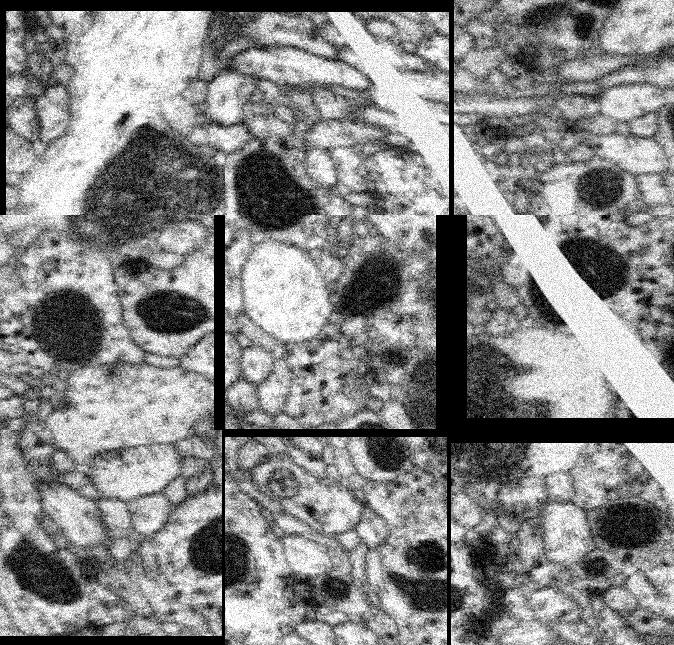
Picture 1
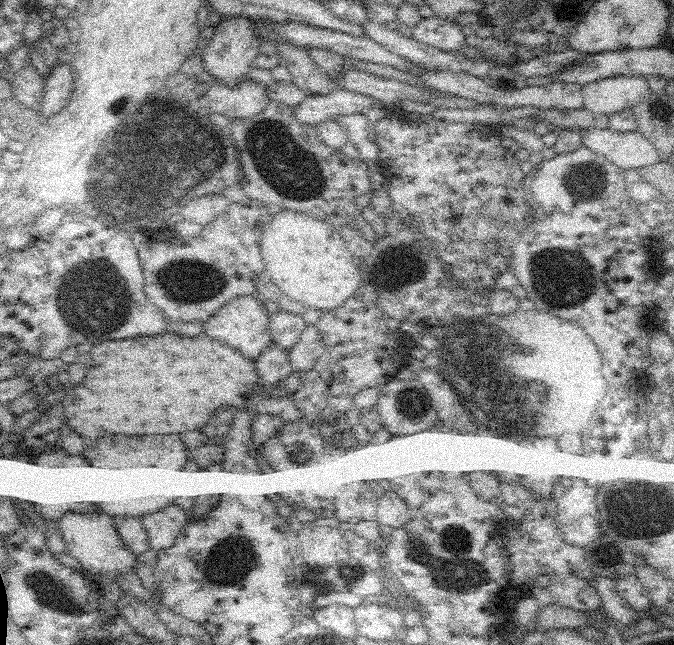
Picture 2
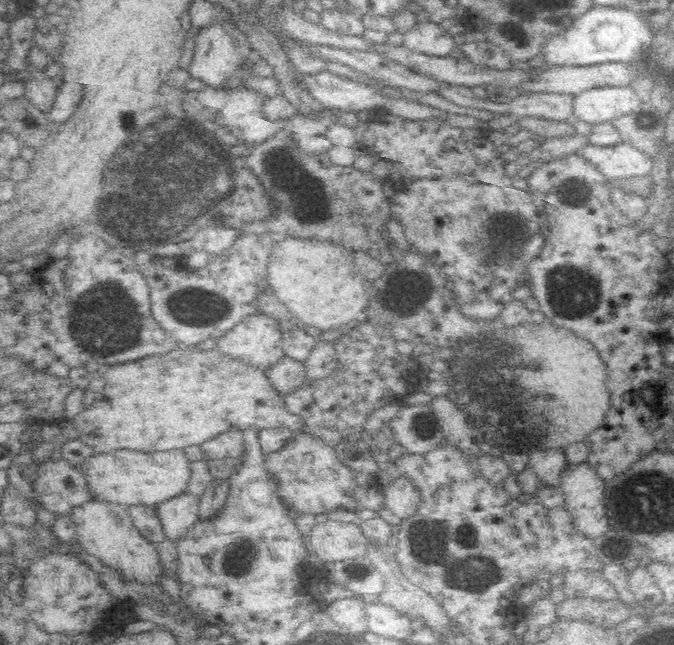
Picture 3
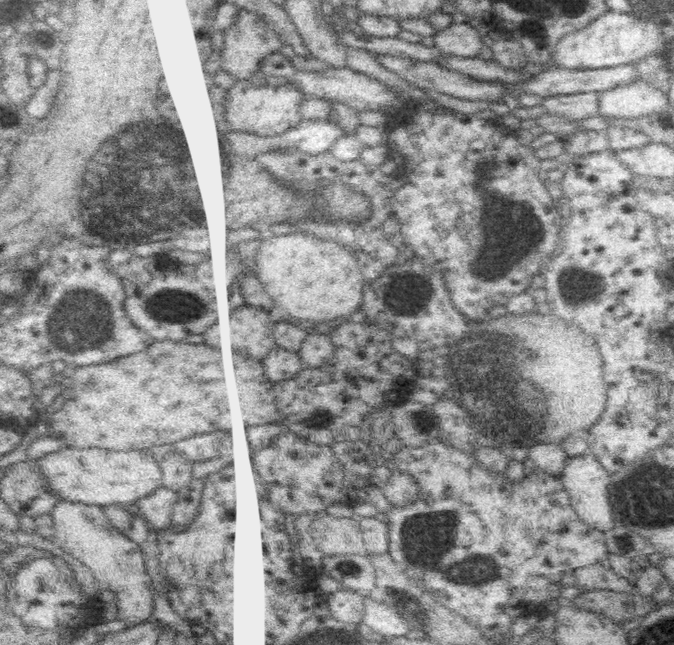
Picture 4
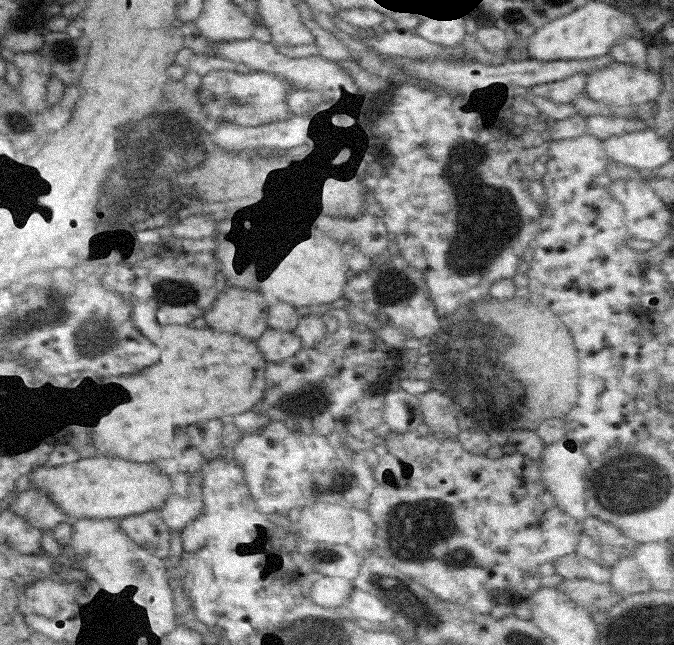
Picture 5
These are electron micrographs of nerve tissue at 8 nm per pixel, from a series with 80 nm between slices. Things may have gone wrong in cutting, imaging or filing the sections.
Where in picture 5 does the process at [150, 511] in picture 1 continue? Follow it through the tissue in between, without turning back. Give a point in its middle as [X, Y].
[176, 512]

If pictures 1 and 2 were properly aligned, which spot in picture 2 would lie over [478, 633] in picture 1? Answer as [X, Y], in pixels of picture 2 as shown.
[498, 609]

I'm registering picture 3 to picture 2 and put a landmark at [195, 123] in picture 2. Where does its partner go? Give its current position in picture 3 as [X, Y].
[206, 142]

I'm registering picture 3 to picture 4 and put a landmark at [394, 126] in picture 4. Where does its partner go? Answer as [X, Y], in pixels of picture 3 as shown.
[366, 125]

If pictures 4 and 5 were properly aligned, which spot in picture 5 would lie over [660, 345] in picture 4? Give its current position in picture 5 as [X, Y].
[640, 333]

